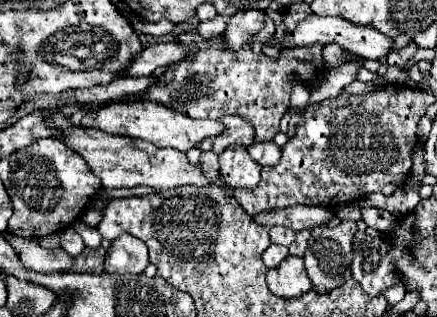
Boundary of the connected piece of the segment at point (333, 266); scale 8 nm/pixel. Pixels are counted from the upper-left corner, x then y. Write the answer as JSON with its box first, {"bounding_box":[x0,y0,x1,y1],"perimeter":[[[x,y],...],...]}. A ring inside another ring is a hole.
{"bounding_box":[305,220,357,292],"perimeter":[[[343,220],[337,226],[327,226],[327,228],[313,228],[311,230],[311,240],[305,252],[305,270],[313,282],[313,290],[317,292],[331,292],[333,288],[345,284],[347,278],[351,278],[351,260],[353,260],[353,250],[351,250],[351,240],[357,232],[357,224],[351,220]]]}

